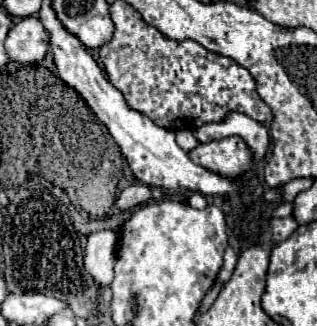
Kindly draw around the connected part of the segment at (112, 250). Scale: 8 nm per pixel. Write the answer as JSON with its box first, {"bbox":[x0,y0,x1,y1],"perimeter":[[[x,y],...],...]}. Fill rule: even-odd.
{"bbox":[84,230,116,288],"perimeter":[[[100,230],[88,236],[84,266],[86,272],[102,288],[112,282],[114,256],[116,256],[116,234],[112,230]]]}

